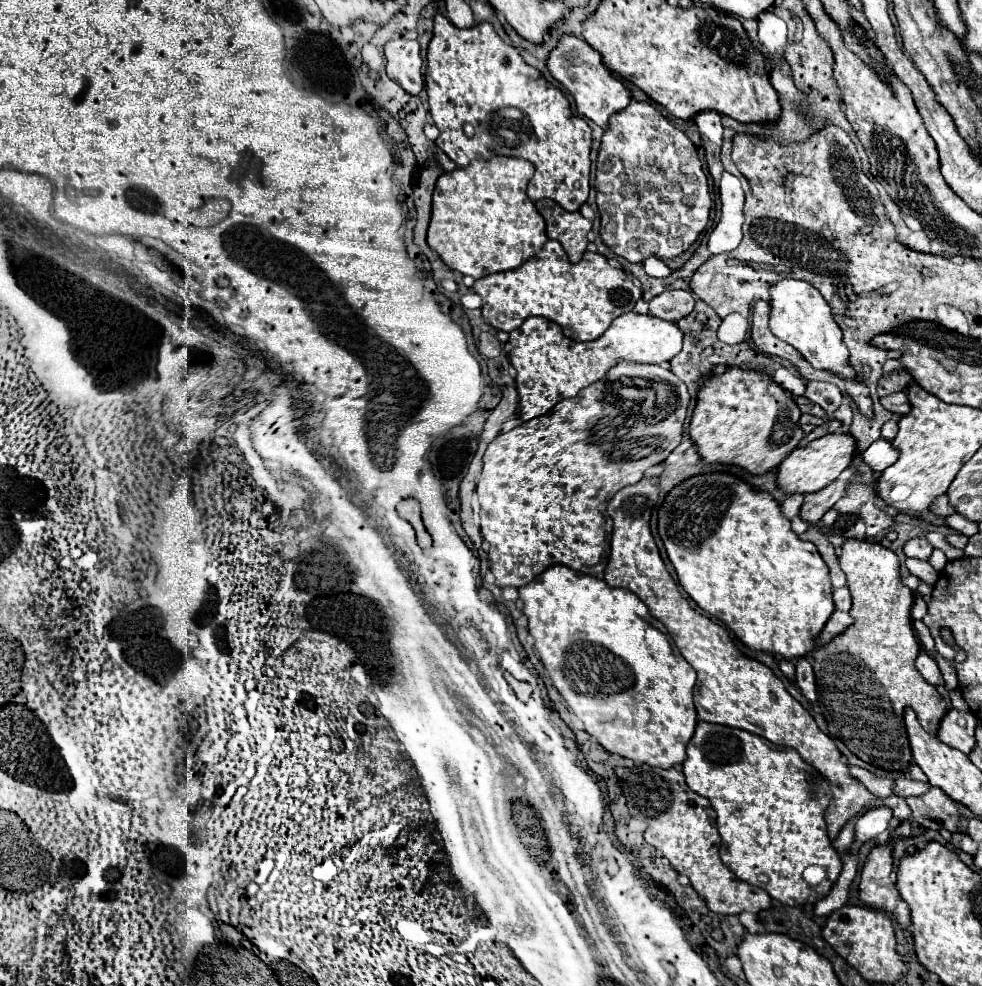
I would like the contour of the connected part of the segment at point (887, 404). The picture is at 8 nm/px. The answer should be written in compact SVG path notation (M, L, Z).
M904 392L884 396L884 398L880 398L880 402L882 402L882 406L884 406L888 412L892 412L892 414L900 414L900 416L902 416L904 412L910 410L910 402L908 402L908 398L906 398Z

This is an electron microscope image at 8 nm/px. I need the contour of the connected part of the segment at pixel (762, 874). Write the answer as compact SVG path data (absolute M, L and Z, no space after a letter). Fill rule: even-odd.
M702 720L696 724L696 732L686 746L686 754L688 756L684 760L684 776L688 788L708 798L718 814L716 824L722 836L722 862L740 880L764 888L780 904L802 906L822 900L842 872L842 860L828 840L824 822L824 812L832 798L828 782L814 768L810 768L794 748L774 746L762 736L750 734L746 730ZM810 864L818 864L826 870L826 878L818 886L810 886L802 878L804 868L808 868Z

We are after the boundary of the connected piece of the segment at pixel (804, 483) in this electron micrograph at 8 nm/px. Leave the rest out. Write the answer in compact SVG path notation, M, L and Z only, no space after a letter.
M834 432L834 434L822 436L822 438L806 444L804 448L792 450L792 454L778 466L776 482L788 494L818 492L824 486L828 486L832 480L836 480L844 468L850 466L854 452L856 452L856 440L850 434Z

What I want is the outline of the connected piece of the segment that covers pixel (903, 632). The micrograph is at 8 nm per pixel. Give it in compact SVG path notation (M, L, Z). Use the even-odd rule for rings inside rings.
M848 540L840 552L840 568L846 574L848 588L852 594L850 616L854 616L854 624L842 634L836 636L830 644L816 648L812 654L812 668L816 674L818 688L818 704L822 708L822 716L828 722L830 736L842 740L848 750L860 760L888 770L888 772L906 772L912 764L910 744L904 728L904 710L914 708L922 728L930 734L938 732L938 726L948 712L946 700L940 696L936 686L928 684L914 666L916 656L920 654L920 644L914 636L910 608L914 602L914 594L910 588L900 584L900 562L898 556L874 542Z

